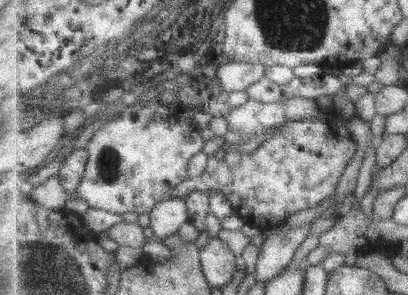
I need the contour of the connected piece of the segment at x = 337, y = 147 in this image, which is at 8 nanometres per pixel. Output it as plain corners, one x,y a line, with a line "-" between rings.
323,100
321,107
323,112
315,120
283,122
279,131
265,140
255,152
241,153
233,149
226,154
223,160
218,159
215,155
211,156
205,173
197,176
196,179
190,178
187,182
181,183
173,198
187,199
197,191
210,195
214,189
220,189
231,201
233,211
239,213
251,227
258,227
263,232
281,226
289,217
293,217
299,211
305,211
311,207
320,208
325,199
336,194
335,191
341,183
341,177
345,169
351,165
351,161
355,159
358,148
347,127
348,121
341,116
339,110
329,105
327,100

